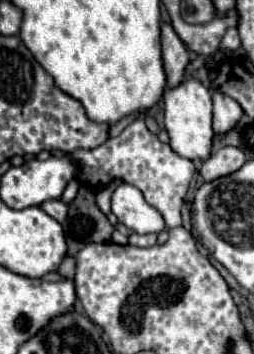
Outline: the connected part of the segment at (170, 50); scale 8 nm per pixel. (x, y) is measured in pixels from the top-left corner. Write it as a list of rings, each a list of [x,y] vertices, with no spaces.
[[[162,23],[162,59],[164,59],[166,77],[168,77],[168,87],[178,85],[184,79],[184,69],[190,57],[188,57],[186,45],[176,35],[170,23]]]

